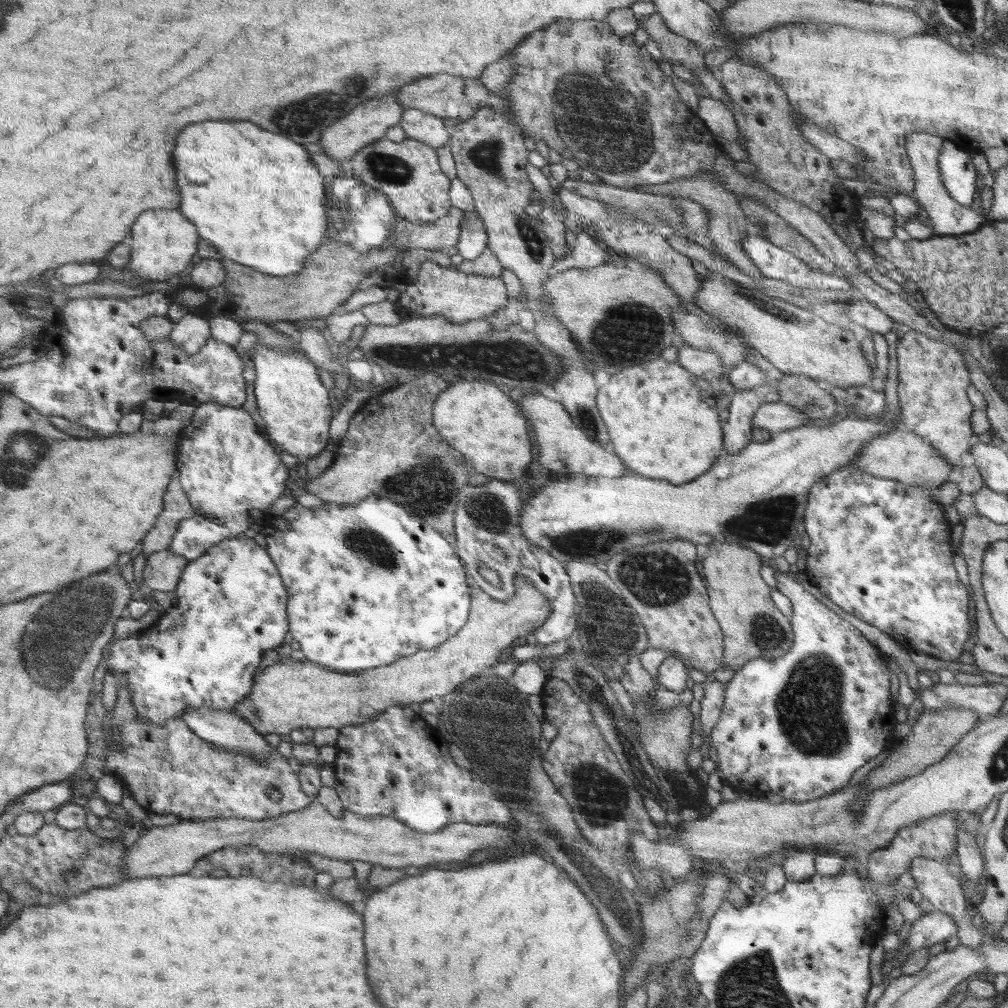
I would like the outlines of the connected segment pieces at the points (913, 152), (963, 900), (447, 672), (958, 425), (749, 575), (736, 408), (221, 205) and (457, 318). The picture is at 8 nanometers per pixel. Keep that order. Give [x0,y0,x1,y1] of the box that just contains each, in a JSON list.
[[907,131,985,236],[908,857,986,949],[233,576,551,736],[896,330,974,468],[704,542,795,670],[723,390,763,455],[174,120,328,275],[395,261,508,324]]

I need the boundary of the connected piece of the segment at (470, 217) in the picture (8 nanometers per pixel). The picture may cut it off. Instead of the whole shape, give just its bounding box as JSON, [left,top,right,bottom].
[455,210,487,260]

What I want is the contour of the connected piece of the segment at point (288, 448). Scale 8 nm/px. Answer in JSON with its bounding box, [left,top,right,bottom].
[252,343,332,463]

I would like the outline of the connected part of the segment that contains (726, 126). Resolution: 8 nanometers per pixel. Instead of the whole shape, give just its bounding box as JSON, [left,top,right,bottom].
[697,93,741,140]

